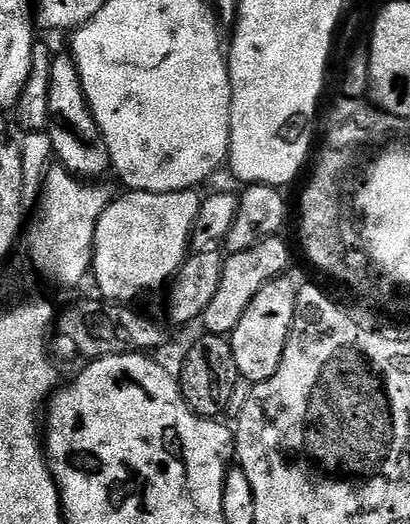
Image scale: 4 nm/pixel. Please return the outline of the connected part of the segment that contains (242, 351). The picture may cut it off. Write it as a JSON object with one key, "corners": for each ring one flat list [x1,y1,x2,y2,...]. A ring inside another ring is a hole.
{"corners":[[289,276,277,277,266,283,239,320,238,326,228,335,237,373,244,381,256,384,275,376,283,360,283,348,293,330,298,289,298,283,293,283]]}

